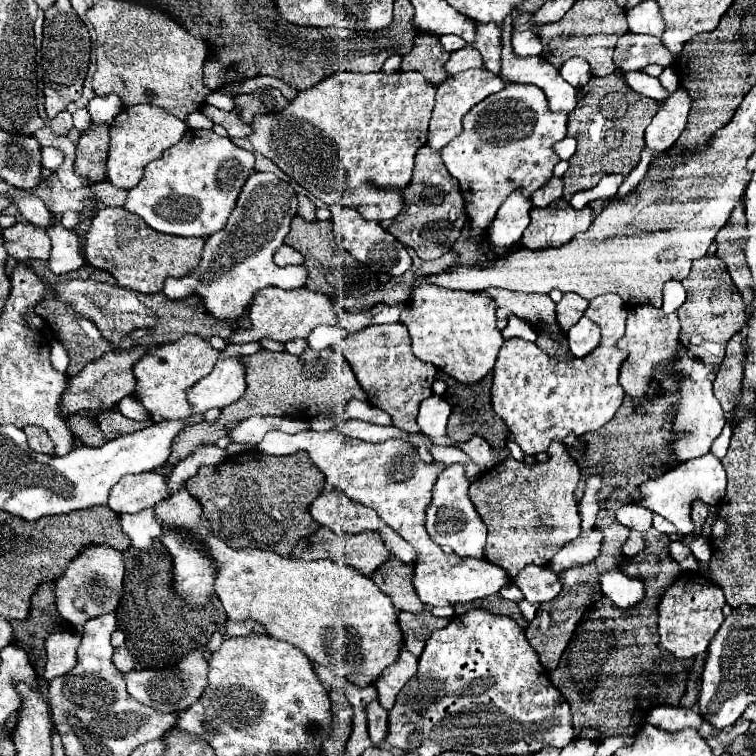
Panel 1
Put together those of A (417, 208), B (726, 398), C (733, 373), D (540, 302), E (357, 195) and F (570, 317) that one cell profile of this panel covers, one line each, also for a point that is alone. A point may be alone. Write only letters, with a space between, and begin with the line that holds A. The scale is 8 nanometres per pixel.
A
B C
D
E
F

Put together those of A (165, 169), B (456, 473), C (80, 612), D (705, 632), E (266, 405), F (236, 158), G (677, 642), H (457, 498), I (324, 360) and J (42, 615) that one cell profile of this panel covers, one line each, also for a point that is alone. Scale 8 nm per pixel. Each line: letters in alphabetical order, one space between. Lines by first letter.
A F
B H
C
D G
E I
J

